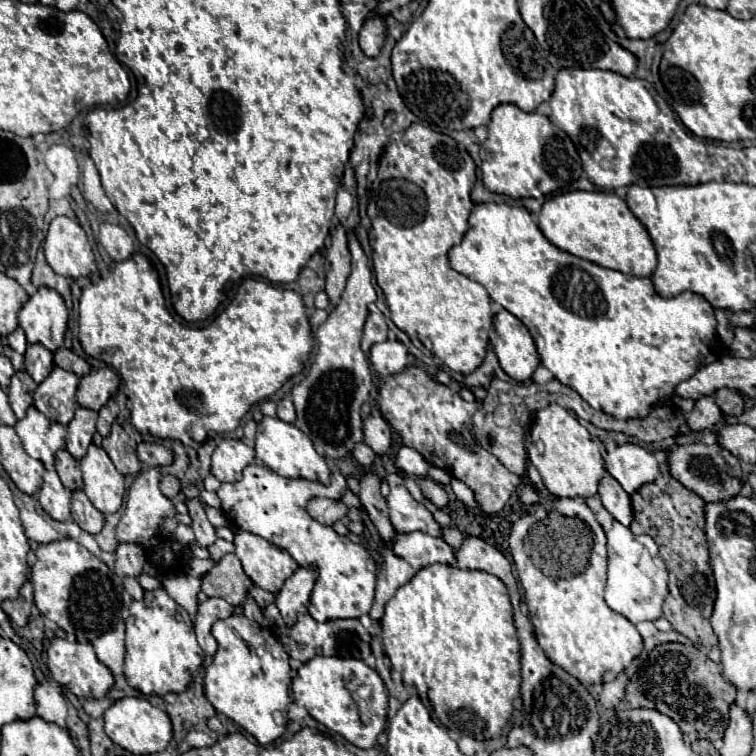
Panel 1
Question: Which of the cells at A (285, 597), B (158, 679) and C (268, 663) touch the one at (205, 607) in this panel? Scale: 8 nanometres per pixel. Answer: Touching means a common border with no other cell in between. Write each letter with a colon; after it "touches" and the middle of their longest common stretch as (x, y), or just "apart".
A: apart
B: touches (196, 637)
C: touches (214, 636)

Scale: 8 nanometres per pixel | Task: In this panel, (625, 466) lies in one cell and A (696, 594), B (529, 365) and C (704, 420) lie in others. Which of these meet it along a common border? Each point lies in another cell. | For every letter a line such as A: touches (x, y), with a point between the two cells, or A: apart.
A: touches (647, 483)
B: apart
C: apart

